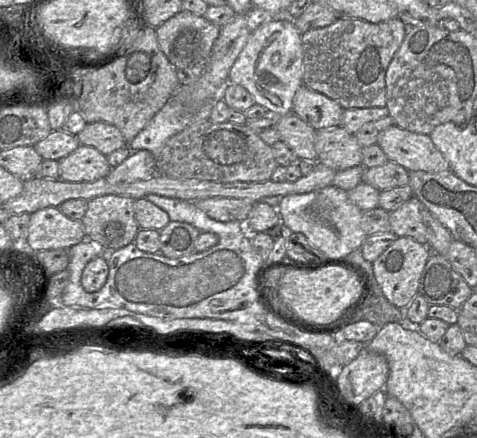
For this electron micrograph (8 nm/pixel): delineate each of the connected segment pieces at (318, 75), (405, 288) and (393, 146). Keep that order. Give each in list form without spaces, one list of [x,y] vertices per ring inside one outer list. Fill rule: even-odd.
[[[398,17],[372,23],[338,18],[329,26],[301,35],[303,85],[334,100],[345,109],[386,106],[385,76],[405,37],[405,24]]]
[[[400,236],[372,262],[374,277],[383,296],[391,304],[399,309],[405,309],[418,294],[421,275],[431,253],[432,251],[426,244],[408,236]]]
[[[392,125],[379,133],[377,144],[385,152],[388,161],[398,163],[408,171],[421,170],[434,173],[450,171],[448,162],[427,134],[414,133]]]

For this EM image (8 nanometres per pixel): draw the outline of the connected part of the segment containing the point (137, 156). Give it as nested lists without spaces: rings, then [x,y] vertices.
[[[148,150],[131,152],[126,160],[112,168],[105,177],[109,183],[132,183],[151,178],[156,173],[156,161]]]

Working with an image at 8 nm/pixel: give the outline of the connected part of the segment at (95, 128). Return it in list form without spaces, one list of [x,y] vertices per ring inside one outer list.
[[[105,122],[87,123],[77,138],[81,145],[93,147],[105,156],[127,146],[119,129]]]

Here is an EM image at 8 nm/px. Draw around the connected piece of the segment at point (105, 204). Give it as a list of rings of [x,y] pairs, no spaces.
[[[118,195],[89,200],[81,222],[86,239],[101,244],[105,253],[134,242],[140,230],[135,218],[134,200]]]

